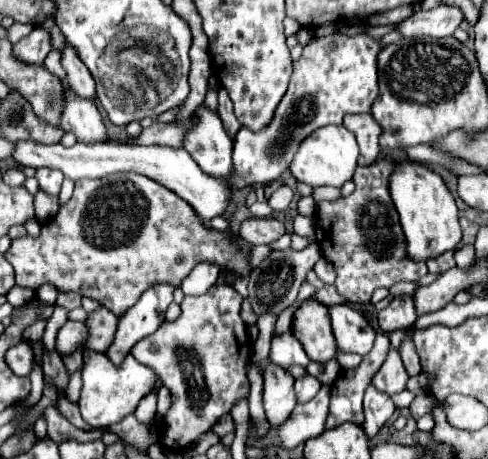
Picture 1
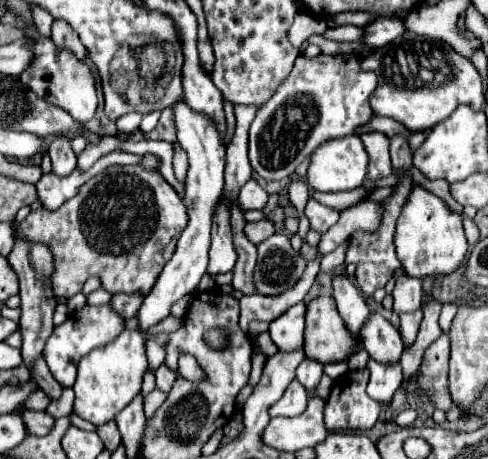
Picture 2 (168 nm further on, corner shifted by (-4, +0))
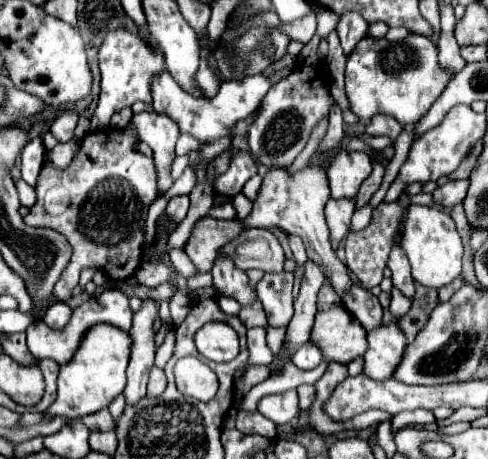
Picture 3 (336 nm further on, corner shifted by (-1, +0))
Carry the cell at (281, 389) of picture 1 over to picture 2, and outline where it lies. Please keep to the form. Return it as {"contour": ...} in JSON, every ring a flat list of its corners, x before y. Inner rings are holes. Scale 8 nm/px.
{"contour":[[292,380,284,396,270,406,270,416,298,416,306,410,308,394,298,380]]}

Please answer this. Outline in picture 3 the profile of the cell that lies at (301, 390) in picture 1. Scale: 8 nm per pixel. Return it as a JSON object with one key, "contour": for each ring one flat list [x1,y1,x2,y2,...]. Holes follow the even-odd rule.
{"contour":[[307,342,303,344,303,348,299,348,295,354,293,354,293,364,301,370,311,370,315,366,319,366,323,362,323,354,319,352,319,348,315,348,315,344]]}

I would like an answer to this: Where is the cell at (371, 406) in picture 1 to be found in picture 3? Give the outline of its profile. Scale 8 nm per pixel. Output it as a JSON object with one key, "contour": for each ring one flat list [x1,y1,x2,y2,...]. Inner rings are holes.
{"contour":[[381,324,375,332,367,334,369,350,365,352,365,374,373,380,391,378,399,364,407,338,399,324]]}

